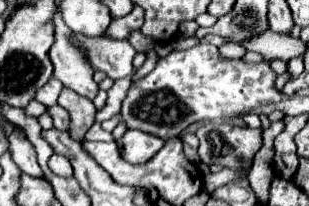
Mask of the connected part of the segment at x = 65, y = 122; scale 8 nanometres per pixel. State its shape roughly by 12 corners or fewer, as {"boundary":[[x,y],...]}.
{"boundary":[[58,104],[47,108],[53,126],[67,131],[68,112]]}

